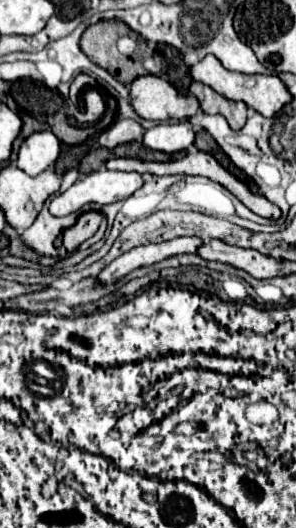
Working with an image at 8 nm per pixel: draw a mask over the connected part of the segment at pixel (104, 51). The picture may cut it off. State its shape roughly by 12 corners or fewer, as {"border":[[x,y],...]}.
{"border":[[99,21],[81,35],[81,51],[117,81],[145,73],[141,59],[117,51],[131,29]]}

